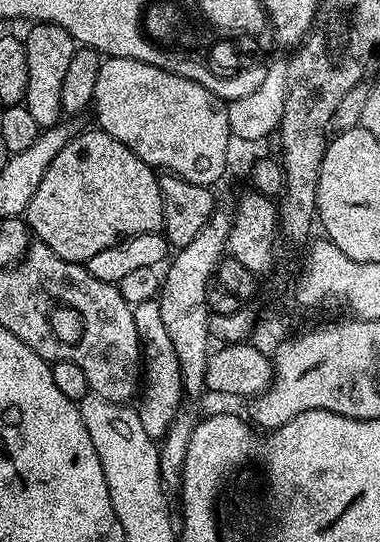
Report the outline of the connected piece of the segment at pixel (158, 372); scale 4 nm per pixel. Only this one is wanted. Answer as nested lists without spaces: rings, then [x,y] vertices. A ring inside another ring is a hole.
[[[151,297],[139,303],[136,302],[132,311],[134,324],[137,326],[141,356],[141,390],[135,408],[145,433],[149,434],[151,439],[159,441],[171,428],[171,423],[180,412],[181,399],[185,397],[180,375],[180,361],[177,359],[173,341],[166,332],[158,300]]]

